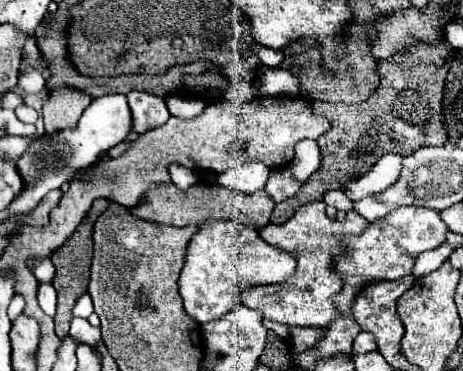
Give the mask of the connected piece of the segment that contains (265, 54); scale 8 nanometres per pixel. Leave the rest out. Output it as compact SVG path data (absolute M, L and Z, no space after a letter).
M256 46L254 52L260 56L262 64L266 64L266 66L278 66L284 60L284 52L282 50L270 50L266 46L262 46L262 48Z

